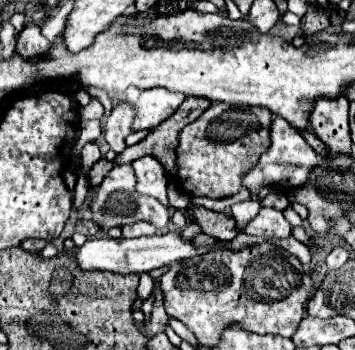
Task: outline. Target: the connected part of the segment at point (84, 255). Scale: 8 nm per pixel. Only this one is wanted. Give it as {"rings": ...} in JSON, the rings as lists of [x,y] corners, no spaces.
{"rings":[[[166,232],[166,234],[154,234],[154,236],[140,236],[140,238],[104,238],[104,240],[88,240],[82,248],[76,246],[74,248],[74,256],[76,262],[82,270],[108,270],[108,272],[116,272],[116,274],[142,274],[142,272],[150,272],[154,268],[160,266],[168,266],[176,260],[186,260],[192,258],[196,254],[204,254],[204,250],[214,250],[214,248],[222,248],[222,246],[212,246],[212,248],[194,248],[192,242],[184,242],[180,240],[180,236],[176,232]]]}

